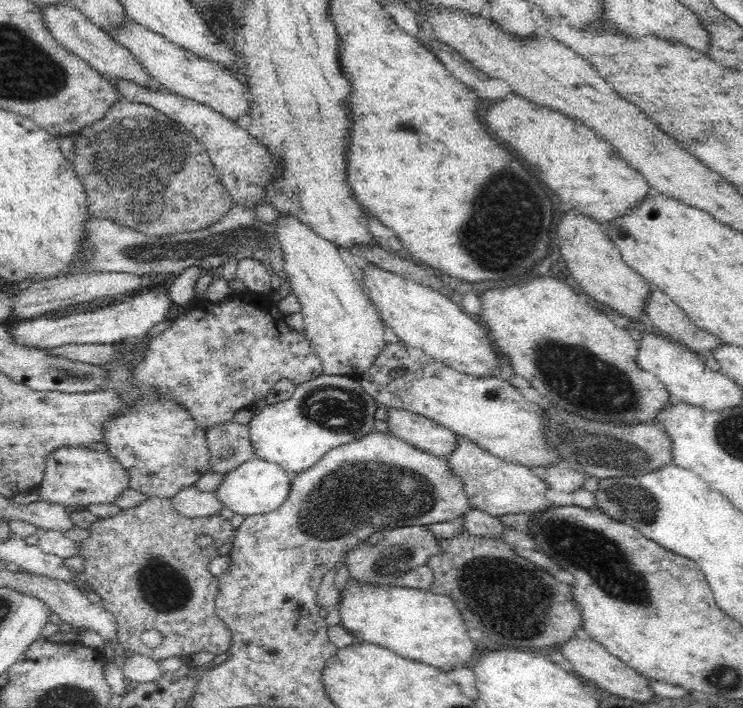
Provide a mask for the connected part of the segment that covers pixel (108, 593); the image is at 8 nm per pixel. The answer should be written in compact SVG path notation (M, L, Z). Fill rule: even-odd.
M148 497L140 505L122 509L115 516L96 519L96 522L92 523L87 529L90 531L90 535L79 542L81 548L77 555L82 556L88 584L92 586L92 590L102 599L101 604L106 609L106 612L109 612L115 619L116 639L118 639L118 643L122 644L125 650L131 650L134 654L149 656L152 660L159 661L170 658L171 656L189 659L192 654L203 650L218 655L225 653L229 649L229 644L232 642L232 633L228 631L225 622L220 620L215 613L215 598L220 586L220 577L214 577L213 574L208 571L208 564L210 564L210 560L218 556L218 548L222 546L222 544L226 544L228 538L233 535L235 530L230 521L220 517L219 514L202 518L180 516L172 508L171 499ZM200 536L212 536L212 544L205 548L200 547L196 543L196 540L198 540ZM147 630L157 630L162 633L162 637L164 637L162 643L155 648L148 647L148 645L144 644L141 635Z

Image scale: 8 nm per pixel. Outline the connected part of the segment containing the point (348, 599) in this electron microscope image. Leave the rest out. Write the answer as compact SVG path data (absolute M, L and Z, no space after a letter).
M349 579L346 586L344 586L344 590L340 591L339 599L340 601L337 605L337 608L341 618L340 625L348 630L348 632L350 632L358 642L375 644L376 646L387 648L398 656L403 656L406 659L414 661L422 661L424 664L429 664L433 667L440 668L440 670L444 670L444 672L452 670L452 666L456 666L456 664L470 662L470 660L476 656L476 650L482 650L482 648L476 648L476 642L478 641L472 640L470 637L468 637L467 624L464 622L464 620L462 620L462 616L460 616L460 612L458 612L458 607L455 605L454 600L448 596L440 594L436 595L430 591L424 591L416 588L393 587L392 585L379 586L370 583L359 583L356 580Z

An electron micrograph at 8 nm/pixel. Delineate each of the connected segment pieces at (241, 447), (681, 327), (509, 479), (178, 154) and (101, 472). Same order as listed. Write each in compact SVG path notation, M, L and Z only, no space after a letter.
M230 420L205 431L212 472L225 474L257 456L252 443L249 442L247 425Z
M650 289L645 302L645 314L650 322L663 332L669 334L673 343L679 343L696 353L710 354L713 348L723 345L721 340L698 328L681 308L660 289Z
M466 438L458 439L455 449L445 459L453 474L461 476L472 509L500 517L504 514L534 513L552 506L552 502L546 499L546 483L530 467L506 462Z
M118 101L112 108L108 108L108 112L104 114L104 118L100 118L98 122L94 122L94 124L82 128L78 134L74 133L71 138L74 142L74 154L76 154L76 158L74 158L73 162L74 169L76 169L75 173L78 180L81 180L81 183L85 186L85 190L88 194L88 212L94 217L114 221L122 226L142 232L144 235L168 237L184 232L203 230L203 228L220 220L235 204L230 193L228 193L228 189L226 189L222 181L220 181L220 177L218 177L218 173L216 173L212 165L212 160L205 146L194 135L186 132L186 130L174 120L146 104L132 104L126 101Z
M60 447L47 456L45 473L37 491L40 499L65 507L110 504L125 488L129 488L128 479L124 467L108 451L88 447Z

